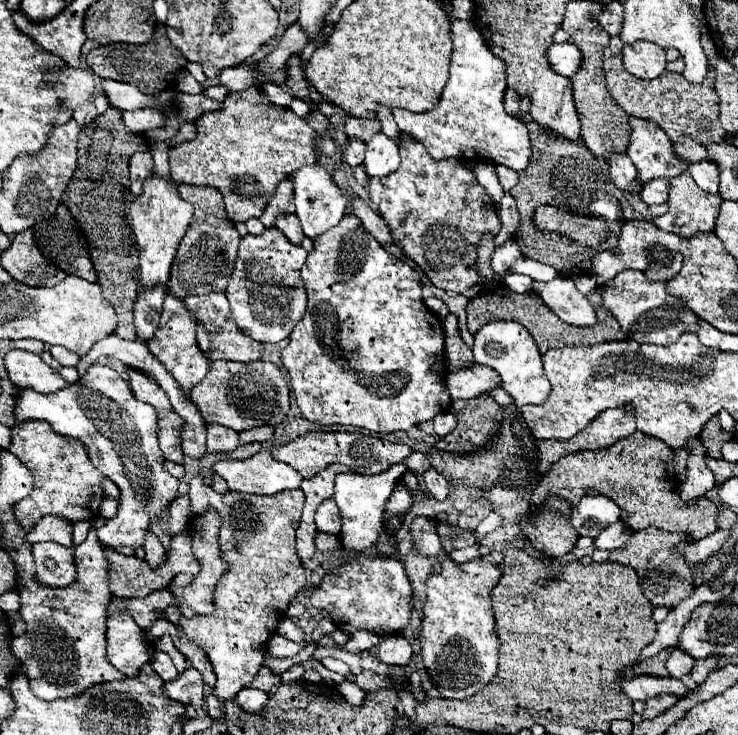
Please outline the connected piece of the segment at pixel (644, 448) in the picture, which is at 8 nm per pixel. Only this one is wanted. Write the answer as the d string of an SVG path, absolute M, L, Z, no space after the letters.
M633 432L631 436L617 440L611 448L605 448L605 450L575 452L575 454L563 456L559 462L555 462L551 466L551 470L541 478L539 486L533 490L533 496L529 502L529 512L535 512L543 504L545 496L549 496L549 494L561 496L575 506L583 498L585 490L597 490L599 494L613 498L613 502L617 502L617 506L621 508L621 520L635 532L639 532L647 526L653 526L653 528L659 528L665 532L683 532L683 534L689 534L693 540L701 540L707 534L711 534L713 530L717 530L717 506L713 502L709 502L707 498L697 502L697 506L685 506L681 502L681 498L677 494L677 478L671 472L673 456L675 456L673 448L669 448L659 438L645 436L643 432Z

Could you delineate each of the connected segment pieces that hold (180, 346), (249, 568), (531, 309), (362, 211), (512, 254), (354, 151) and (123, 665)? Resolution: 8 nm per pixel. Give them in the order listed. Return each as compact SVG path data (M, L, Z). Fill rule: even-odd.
M167 294L165 296L165 304L163 304L163 312L161 312L159 328L155 330L153 338L147 342L149 352L157 360L163 360L167 372L177 380L177 384L181 386L185 398L189 398L191 388L195 384L199 384L205 378L207 370L209 370L209 362L205 362L205 354L201 354L201 350L197 350L195 328L197 328L197 324L193 322L193 316L185 310L183 300L175 298L173 294Z
M193 478L189 486L191 496L191 512L195 516L207 512L207 508L213 508L221 514L223 526L221 526L221 552L225 560L229 562L229 572L221 578L215 590L215 602L217 610L209 616L195 616L191 620L183 620L181 628L185 630L185 636L189 636L193 642L201 644L201 648L207 652L213 670L217 674L215 694L221 700L231 700L237 690L245 688L255 674L263 666L263 654L265 644L273 636L273 626L277 620L281 620L287 612L287 606L297 596L297 592L305 586L305 570L301 566L301 560L297 558L296 530L301 520L301 510L305 504L305 496L301 490L283 490L275 496L255 496L255 494L217 494L209 486L205 486L203 478Z
M499 284L487 290L487 294L479 294L477 298L473 298L467 304L467 328L471 334L475 334L481 326L485 326L487 322L493 320L515 320L519 324L523 324L529 334L535 338L541 354L545 354L551 348L561 348L561 346L593 346L593 344L601 344L601 342L609 342L609 340L623 340L625 334L621 332L617 320L607 314L605 310L597 310L597 324L595 326L571 326L567 322L561 322L561 318L557 318L557 314L553 314L549 310L549 306L545 306L545 302L541 302L541 298L535 292L525 292L525 294L517 294L513 290L509 290L507 286Z
M355 198L353 202L355 202L353 214L363 222L365 230L367 230L381 246L393 244L393 238L391 238L391 232L389 232L387 222L385 222L377 212L373 212L361 198Z
M507 240L503 246L495 246L495 252L491 256L493 272L505 272L519 256L521 256L521 250L513 240Z
M359 140L347 142L347 150L345 150L345 162L349 166L359 166L363 164L363 156L365 156L365 144L361 144Z
M129 614L107 616L107 660L125 676L133 678L151 660L155 648Z

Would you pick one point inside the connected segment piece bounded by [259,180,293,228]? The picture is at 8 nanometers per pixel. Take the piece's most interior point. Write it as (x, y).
(282, 202)

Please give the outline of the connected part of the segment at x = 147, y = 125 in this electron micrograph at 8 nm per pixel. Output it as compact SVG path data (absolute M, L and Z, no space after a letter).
M141 108L141 110L133 110L133 112L123 112L123 122L125 122L125 126L129 126L129 130L147 132L147 130L165 126L165 116L159 110Z

